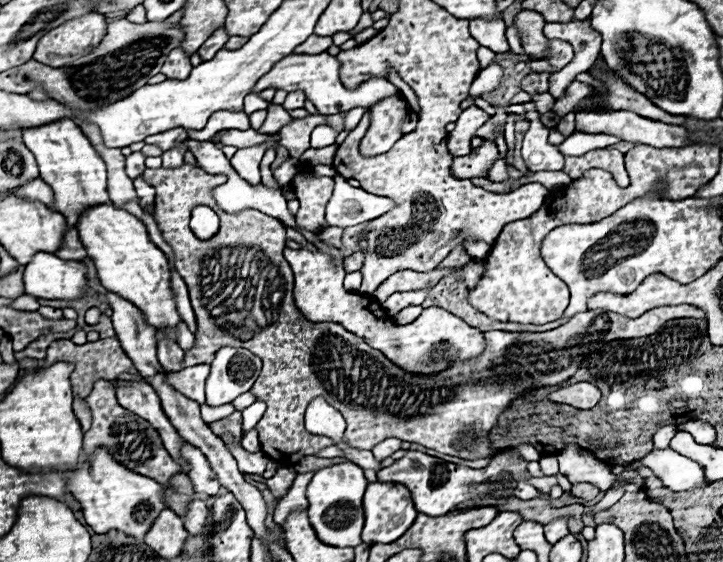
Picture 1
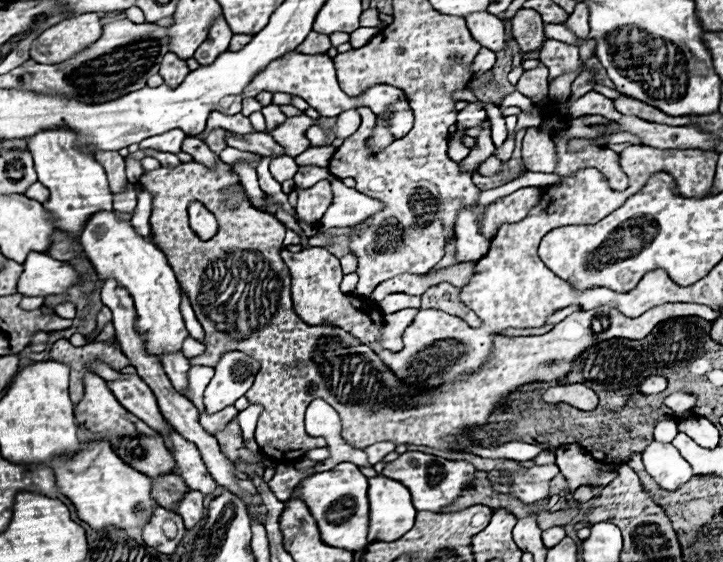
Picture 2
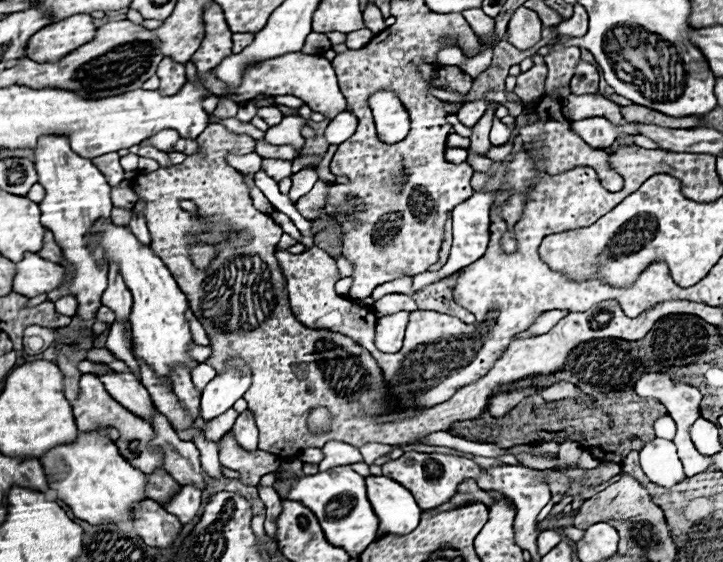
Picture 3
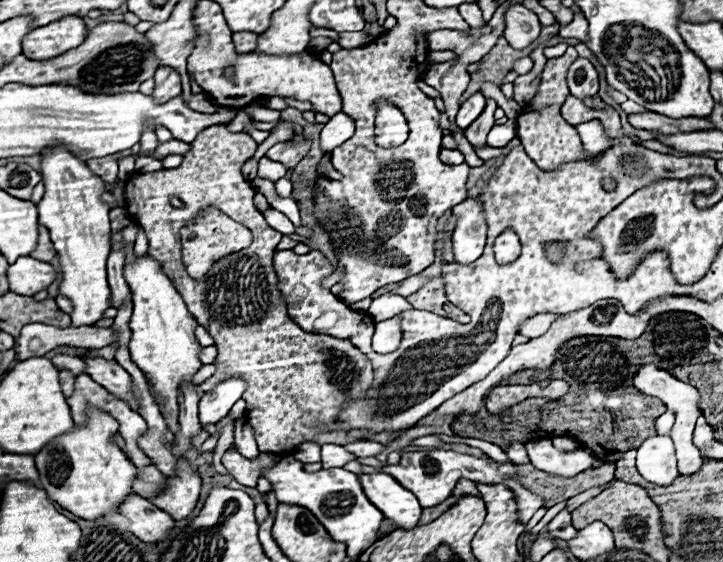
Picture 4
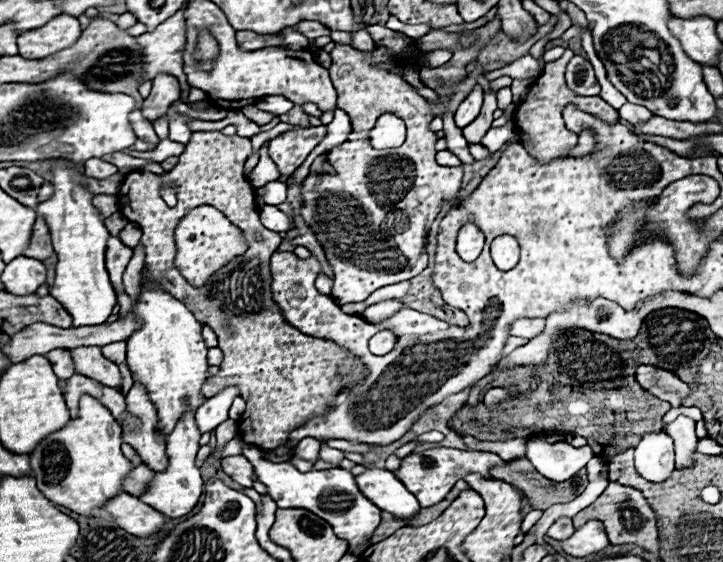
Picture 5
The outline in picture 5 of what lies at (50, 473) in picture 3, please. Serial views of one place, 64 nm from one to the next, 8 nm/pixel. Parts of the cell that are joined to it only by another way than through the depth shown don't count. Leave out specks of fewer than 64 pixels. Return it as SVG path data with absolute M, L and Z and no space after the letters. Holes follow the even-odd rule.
M84 394L78 404L78 418L72 418L64 428L44 438L28 456L30 468L42 494L54 504L66 506L72 512L90 516L110 498L122 492L122 478L132 464L122 456L122 430L110 410L96 398Z

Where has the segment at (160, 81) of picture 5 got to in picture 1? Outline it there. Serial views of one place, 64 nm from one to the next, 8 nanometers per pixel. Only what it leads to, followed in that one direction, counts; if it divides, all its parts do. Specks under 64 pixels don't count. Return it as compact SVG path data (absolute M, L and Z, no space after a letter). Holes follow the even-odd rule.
M174 48L174 50L168 54L168 58L166 58L164 66L162 66L162 74L164 74L166 78L170 78L170 80L188 78L190 70L192 70L190 58L188 58L186 54L182 54L182 50L178 50L178 48Z

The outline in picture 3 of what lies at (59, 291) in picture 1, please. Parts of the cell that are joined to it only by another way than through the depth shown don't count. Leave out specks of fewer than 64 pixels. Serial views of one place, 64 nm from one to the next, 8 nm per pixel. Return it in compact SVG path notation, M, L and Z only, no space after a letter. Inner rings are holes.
M26 254L16 264L16 276L12 290L22 296L38 296L58 288L66 278L66 270L60 264L38 258L38 254Z

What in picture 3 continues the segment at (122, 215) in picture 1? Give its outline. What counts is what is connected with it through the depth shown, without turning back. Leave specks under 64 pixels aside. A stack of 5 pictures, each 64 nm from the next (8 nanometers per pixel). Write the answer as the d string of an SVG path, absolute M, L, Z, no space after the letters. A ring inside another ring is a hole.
M100 220L90 230L88 238L92 248L106 250L106 262L120 264L120 274L134 296L134 306L130 314L134 356L146 362L164 380L164 384L172 386L170 374L174 368L186 366L188 370L192 370L198 366L198 362L188 356L192 334L190 324L184 316L188 308L186 296L182 294L182 290L178 290L178 284L174 282L164 262L160 262L160 258L156 258L148 246L142 246L126 226L114 226L112 222Z

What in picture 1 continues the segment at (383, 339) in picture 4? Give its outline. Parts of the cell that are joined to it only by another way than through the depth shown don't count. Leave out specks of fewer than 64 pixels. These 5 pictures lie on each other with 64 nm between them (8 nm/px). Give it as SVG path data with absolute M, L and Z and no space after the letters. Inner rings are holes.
M408 306L408 308L400 310L398 314L394 314L394 316L392 316L392 320L394 320L394 324L396 324L396 326L402 326L402 324L412 322L418 314L421 314L422 310L422 306Z

